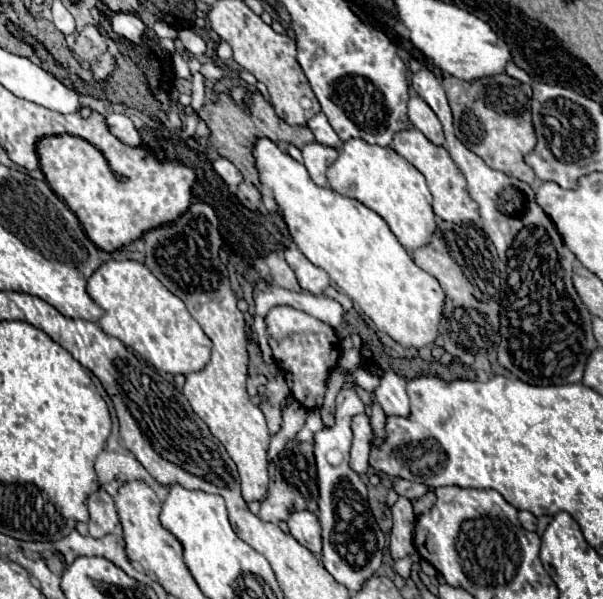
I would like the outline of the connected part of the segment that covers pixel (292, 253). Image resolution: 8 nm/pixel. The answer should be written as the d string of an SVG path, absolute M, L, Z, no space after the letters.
M288 247L284 251L284 259L286 263L294 269L298 281L300 281L300 287L308 293L314 293L314 295L322 295L324 289L330 285L330 277L324 269L312 265L298 247Z

